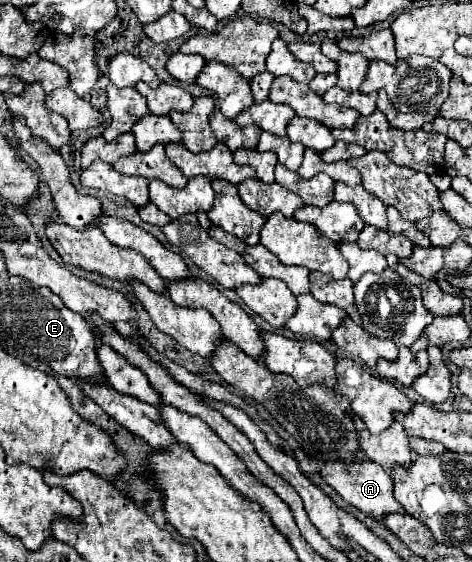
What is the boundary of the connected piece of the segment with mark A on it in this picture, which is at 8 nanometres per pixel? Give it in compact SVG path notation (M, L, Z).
M320 462L320 476L354 508L360 512L372 516L372 518L384 518L386 514L404 514L404 508L394 498L394 482L392 476L380 468L376 462L358 462L352 466L346 466L344 462Z

